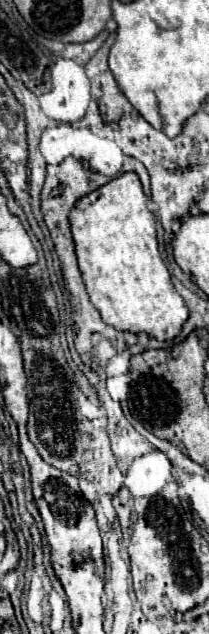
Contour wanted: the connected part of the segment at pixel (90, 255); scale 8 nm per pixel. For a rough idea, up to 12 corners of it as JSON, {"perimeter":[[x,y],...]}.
{"perimeter":[[136,173],[70,213],[92,305],[172,341],[188,319]]}

